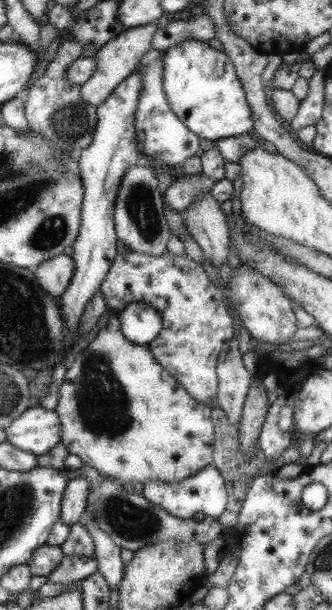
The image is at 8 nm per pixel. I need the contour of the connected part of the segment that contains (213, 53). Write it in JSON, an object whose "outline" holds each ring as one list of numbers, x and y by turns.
{"outline":[[187,39,165,51,162,59,163,91,172,113,186,124,188,131,202,139,216,141,252,133,251,110,243,85,234,75,231,59,204,41]]}

